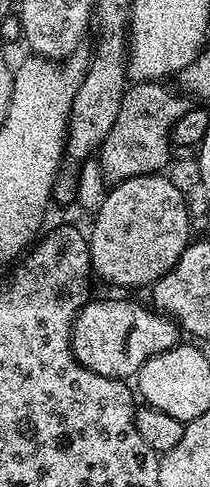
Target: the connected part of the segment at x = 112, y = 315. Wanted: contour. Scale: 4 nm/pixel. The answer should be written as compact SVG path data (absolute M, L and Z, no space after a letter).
M100 298L90 300L76 313L72 325L72 351L90 372L125 380L135 379L136 373L154 356L174 348L182 338L182 331L173 319L151 305L127 302L126 299Z

